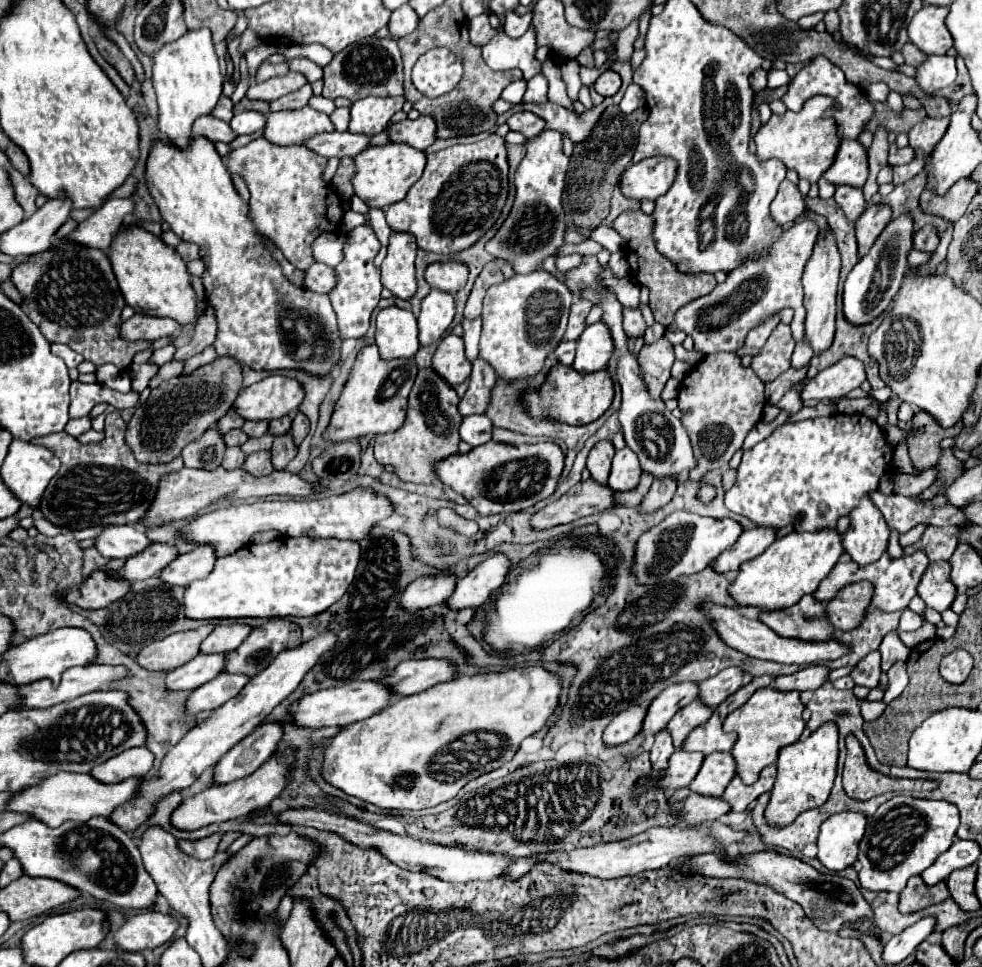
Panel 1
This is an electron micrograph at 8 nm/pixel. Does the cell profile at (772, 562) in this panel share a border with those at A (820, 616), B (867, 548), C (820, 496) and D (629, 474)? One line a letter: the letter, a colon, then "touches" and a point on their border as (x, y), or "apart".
A: touches (788, 607)
B: touches (842, 546)
C: touches (814, 531)
D: apart

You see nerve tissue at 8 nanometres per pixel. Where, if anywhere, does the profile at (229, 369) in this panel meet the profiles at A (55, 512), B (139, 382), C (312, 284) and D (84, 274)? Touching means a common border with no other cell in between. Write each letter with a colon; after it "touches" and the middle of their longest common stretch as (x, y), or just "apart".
A: touches (145, 462)
B: touches (152, 377)
C: apart
D: apart

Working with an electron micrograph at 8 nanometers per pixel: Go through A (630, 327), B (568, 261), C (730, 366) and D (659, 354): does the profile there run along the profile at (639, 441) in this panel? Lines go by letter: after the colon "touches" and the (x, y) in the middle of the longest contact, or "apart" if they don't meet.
A: touches (622, 325)
B: touches (576, 267)
C: touches (691, 448)
D: touches (645, 382)

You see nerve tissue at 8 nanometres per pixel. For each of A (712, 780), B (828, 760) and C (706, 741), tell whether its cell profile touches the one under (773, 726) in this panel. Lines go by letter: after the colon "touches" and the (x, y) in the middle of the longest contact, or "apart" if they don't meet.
A: touches (735, 762)
B: touches (782, 747)
C: touches (730, 731)

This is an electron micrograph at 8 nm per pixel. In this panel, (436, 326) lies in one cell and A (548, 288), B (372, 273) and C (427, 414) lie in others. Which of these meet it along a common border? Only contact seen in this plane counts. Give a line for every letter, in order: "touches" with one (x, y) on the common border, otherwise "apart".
A: apart
B: apart
C: apart

